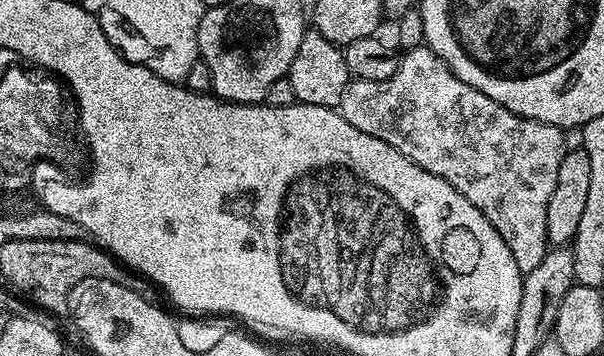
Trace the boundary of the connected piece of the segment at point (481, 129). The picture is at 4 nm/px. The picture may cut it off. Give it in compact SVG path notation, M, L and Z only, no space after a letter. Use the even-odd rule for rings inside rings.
M426 45L406 52L399 60L397 73L393 73L393 77L389 77L385 81L365 81L352 78L348 82L343 99L339 102L338 110L345 117L345 121L349 121L349 125L354 125L361 133L369 133L369 137L377 137L381 141L385 141L385 145L393 145L393 149L397 149L397 153L405 153L405 157L409 157L409 161L421 165L421 169L425 169L429 173L437 173L437 177L449 181L449 185L453 185L453 189L457 189L457 193L461 193L461 197L465 197L465 201L477 205L477 209L481 209L481 213L485 213L489 225L493 225L493 229L497 229L497 233L501 233L505 245L509 245L509 253L513 253L513 261L517 261L519 271L526 273L536 269L537 265L545 260L549 248L545 233L545 213L549 210L549 197L553 197L553 188L557 185L557 172L561 161L569 149L569 143L563 140L564 128L521 117L517 113L505 109L505 105L493 101L493 97L485 97L485 93L473 89L473 85L465 85L465 81L461 81L461 77L457 77L453 73L453 69L449 69L449 65L445 65L445 61L441 61L441 57L437 57L437 53L433 53L431 48Z

